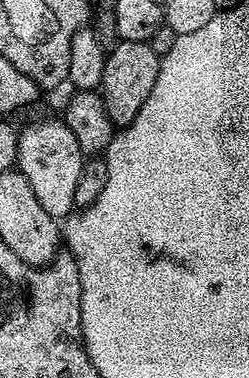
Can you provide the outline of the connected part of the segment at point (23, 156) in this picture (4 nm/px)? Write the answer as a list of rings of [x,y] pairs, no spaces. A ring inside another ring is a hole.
[[[65,120],[38,121],[18,134],[18,172],[28,179],[40,207],[55,219],[66,219],[75,212],[76,183],[82,174],[84,154],[76,143],[76,135],[66,126]],[[63,217],[63,218],[62,218]]]

